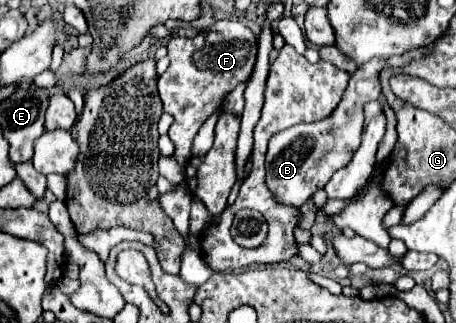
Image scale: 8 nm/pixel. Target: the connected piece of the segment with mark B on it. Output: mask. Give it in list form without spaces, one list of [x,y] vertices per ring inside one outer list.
[[[427,44],[425,48],[409,50],[403,56],[389,56],[381,60],[371,60],[357,68],[355,74],[351,74],[349,86],[343,94],[341,104],[337,110],[319,122],[311,124],[297,124],[283,132],[277,132],[269,140],[269,150],[265,156],[265,184],[273,192],[273,198],[281,204],[289,204],[299,208],[305,204],[315,190],[323,188],[329,178],[349,164],[353,152],[361,144],[361,132],[363,132],[363,104],[369,100],[381,98],[381,84],[379,84],[379,72],[385,68],[401,68],[413,60],[423,60],[433,52],[433,44]]]

